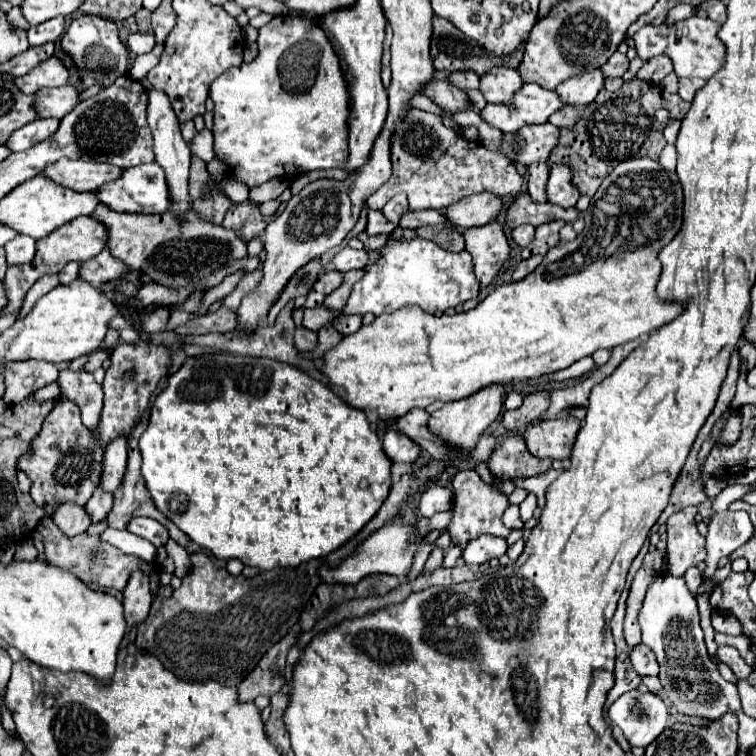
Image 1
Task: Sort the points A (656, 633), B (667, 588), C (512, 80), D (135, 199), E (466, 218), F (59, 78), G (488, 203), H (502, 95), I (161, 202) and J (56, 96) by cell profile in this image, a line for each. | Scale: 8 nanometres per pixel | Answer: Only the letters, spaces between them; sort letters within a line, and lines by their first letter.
A B
C H
D I
E G
F
J

